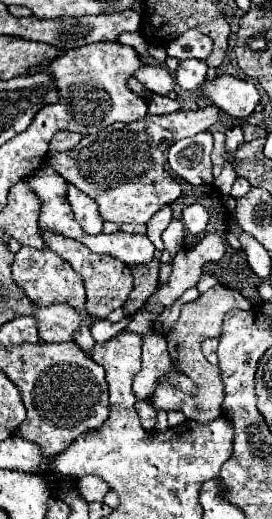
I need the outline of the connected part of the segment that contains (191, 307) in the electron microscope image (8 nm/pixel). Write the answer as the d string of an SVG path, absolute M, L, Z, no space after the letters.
M215 285L209 291L205 291L203 295L199 295L195 301L181 305L181 317L173 325L173 331L167 335L169 353L171 353L171 359L173 359L173 369L191 377L199 385L199 393L195 397L191 397L191 395L181 393L179 389L171 387L169 383L161 381L157 385L157 391L155 391L155 397L153 397L153 407L155 409L181 411L181 413L185 413L187 419L197 421L197 423L211 423L211 421L221 417L221 401L225 397L223 383L221 383L221 371L217 365L213 365L205 359L202 354L201 343L205 339L221 335L221 323L223 323L223 317L225 317L227 311L231 311L231 309L249 311L251 307L253 307L251 301L245 299L239 291L223 287L223 285Z

